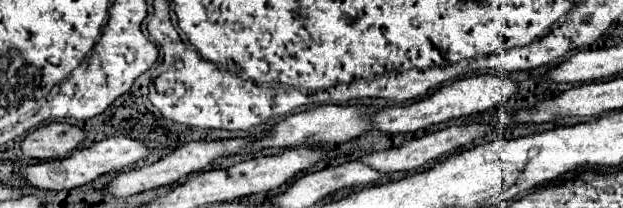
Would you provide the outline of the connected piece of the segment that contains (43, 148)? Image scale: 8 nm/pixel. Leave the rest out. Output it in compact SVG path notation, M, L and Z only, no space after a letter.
M51 122L39 126L35 132L27 134L21 142L21 150L29 158L63 158L81 146L85 140L85 130L67 122Z

